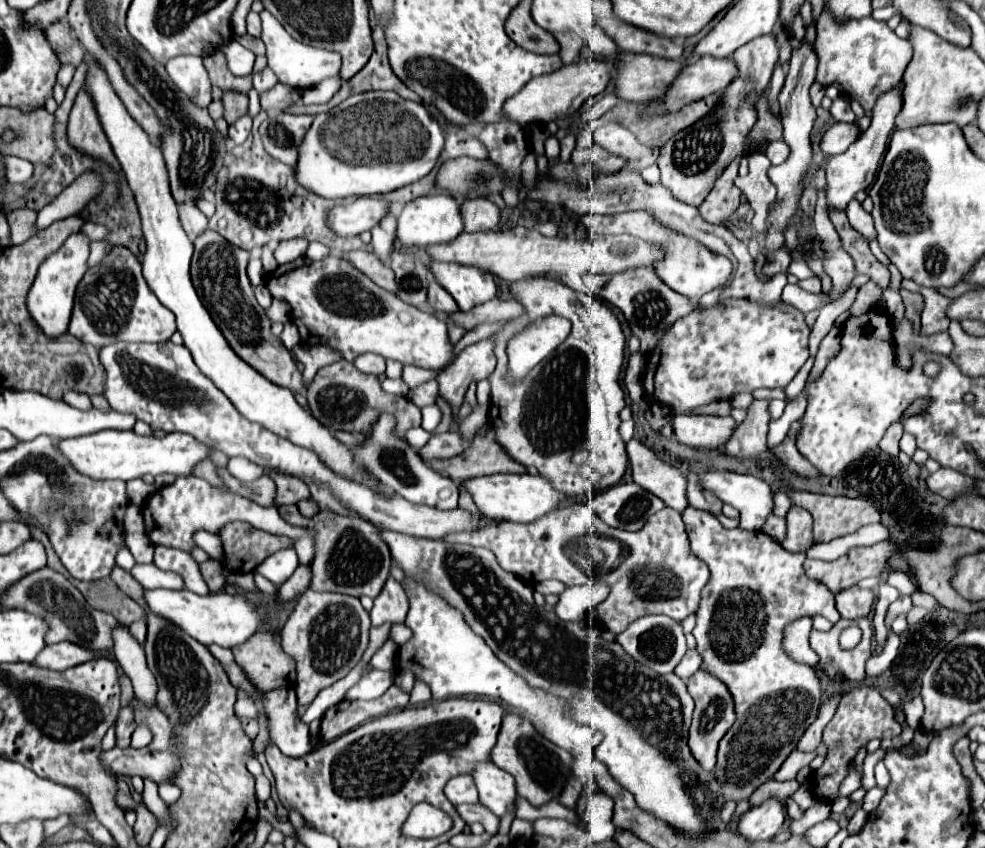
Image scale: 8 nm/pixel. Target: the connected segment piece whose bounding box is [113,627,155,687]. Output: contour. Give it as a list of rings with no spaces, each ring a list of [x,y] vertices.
[[[127,627],[115,629],[113,639],[115,639],[113,647],[115,659],[123,667],[125,675],[131,679],[133,687],[155,687],[155,677],[147,669],[143,647],[139,647],[139,643],[131,637],[129,629]]]

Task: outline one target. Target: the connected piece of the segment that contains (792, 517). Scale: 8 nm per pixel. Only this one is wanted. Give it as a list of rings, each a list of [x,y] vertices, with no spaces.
[[[791,507],[787,513],[787,537],[781,545],[793,553],[807,551],[813,545],[811,535],[811,515],[805,509]]]

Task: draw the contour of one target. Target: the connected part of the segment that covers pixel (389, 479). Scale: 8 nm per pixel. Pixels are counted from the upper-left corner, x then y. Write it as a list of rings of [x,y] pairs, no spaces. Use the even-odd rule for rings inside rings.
[[[383,413],[379,421],[373,425],[373,433],[363,441],[363,445],[355,451],[355,461],[363,465],[383,487],[399,493],[411,503],[425,503],[437,509],[455,509],[459,503],[459,487],[455,481],[447,479],[445,475],[439,475],[435,469],[431,469],[427,463],[421,461],[417,451],[405,441],[393,435],[395,419],[389,413]]]

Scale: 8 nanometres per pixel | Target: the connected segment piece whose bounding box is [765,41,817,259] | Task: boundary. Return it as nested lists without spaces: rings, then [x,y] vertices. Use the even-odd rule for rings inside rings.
[[[803,41],[803,47],[793,51],[789,67],[787,67],[787,77],[785,77],[785,85],[779,93],[779,103],[781,103],[781,125],[783,125],[783,141],[789,145],[791,153],[789,157],[777,165],[769,169],[769,179],[775,183],[777,187],[777,197],[775,197],[775,207],[769,207],[769,229],[767,229],[767,237],[765,237],[765,249],[767,249],[767,259],[771,259],[771,255],[783,247],[785,237],[783,231],[787,229],[787,225],[791,223],[791,219],[795,217],[795,213],[799,211],[799,187],[803,187],[803,179],[807,177],[807,167],[811,165],[811,141],[809,141],[809,133],[813,129],[813,121],[815,121],[815,109],[811,105],[809,99],[809,87],[815,81],[815,73],[817,73],[817,53],[813,51],[813,47],[809,47]]]

